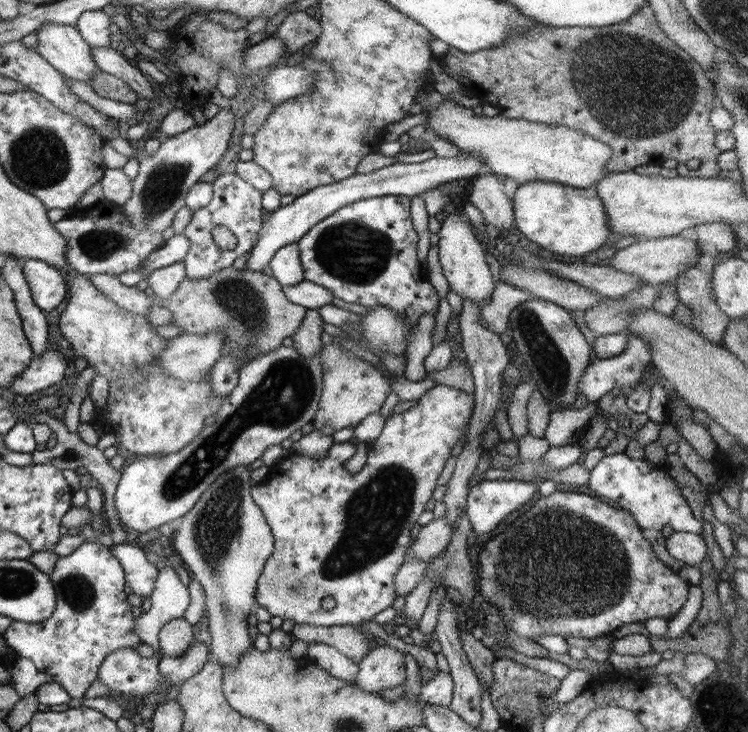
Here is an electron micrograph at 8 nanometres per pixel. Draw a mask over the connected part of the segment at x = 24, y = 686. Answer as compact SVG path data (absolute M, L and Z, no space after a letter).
M24 657L15 659L11 668L11 677L14 679L13 688L20 699L35 692L44 682L54 681L52 676L38 672L34 662Z

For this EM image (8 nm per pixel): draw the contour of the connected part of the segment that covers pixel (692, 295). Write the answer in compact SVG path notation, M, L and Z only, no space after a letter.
M701 252L694 266L684 269L674 280L678 302L692 311L694 331L702 331L712 343L722 346L723 334L730 328L732 319L718 306L714 294L714 258L710 253Z

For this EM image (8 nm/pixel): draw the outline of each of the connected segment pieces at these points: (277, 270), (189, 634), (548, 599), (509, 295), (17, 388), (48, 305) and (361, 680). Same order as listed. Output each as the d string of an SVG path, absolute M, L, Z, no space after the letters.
M298 242L285 244L269 261L273 277L282 286L294 286L305 279Z
M184 618L168 621L158 635L162 654L182 656L195 642L194 628Z
M556 490L547 497L540 497L528 511L510 523L502 534L495 540L481 546L479 555L480 592L489 603L500 608L503 621L514 629L520 636L526 636L537 642L542 635L577 636L598 640L599 637L610 635L617 628L631 622L646 622L651 618L672 618L685 605L689 595L690 583L680 577L677 570L665 565L653 551L652 543L642 535L634 517L627 510L618 510L607 503L603 503L597 496L591 497L585 493Z
M504 281L495 283L489 304L481 307L481 315L488 322L488 329L500 336L508 330L510 313L522 302L534 299L535 294Z
M48 347L42 356L36 356L29 361L27 368L15 376L7 389L16 395L34 395L35 392L60 382L64 378L66 368L64 354Z
M25 259L21 266L31 290L34 304L40 310L52 311L66 298L65 276L43 260Z
M377 645L359 662L354 686L378 695L381 690L404 685L407 677L404 655L389 645Z

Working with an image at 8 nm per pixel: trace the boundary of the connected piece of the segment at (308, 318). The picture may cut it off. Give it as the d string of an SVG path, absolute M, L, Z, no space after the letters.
M307 309L303 323L300 328L291 336L293 347L298 354L304 358L312 358L323 346L320 335L323 327L322 317L316 309Z

